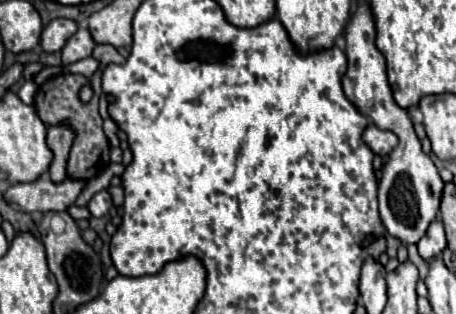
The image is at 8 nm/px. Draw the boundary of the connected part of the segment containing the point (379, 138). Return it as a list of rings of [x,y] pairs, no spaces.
[[[370,124],[364,130],[364,142],[370,146],[370,150],[378,156],[388,156],[392,152],[392,148],[398,144],[398,138],[394,132],[390,130],[380,130],[374,124]]]

